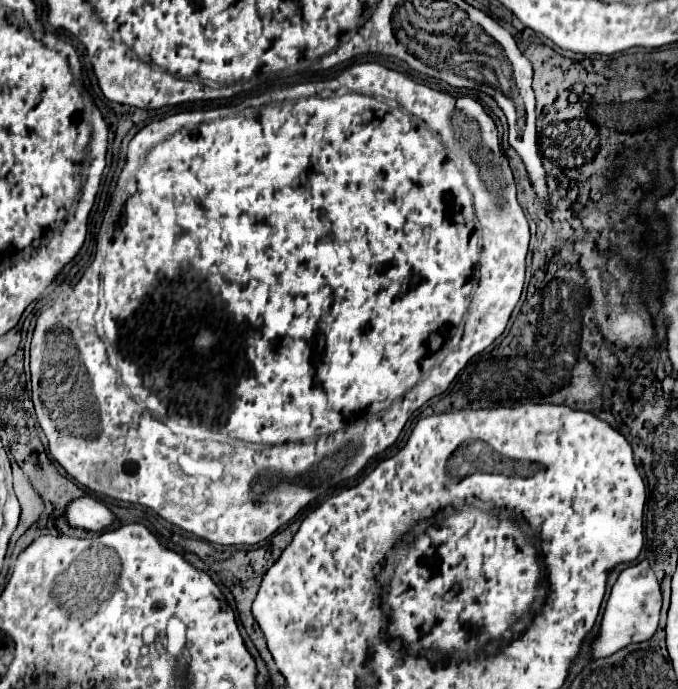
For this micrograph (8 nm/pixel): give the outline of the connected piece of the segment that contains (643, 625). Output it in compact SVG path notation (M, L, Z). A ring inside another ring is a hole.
M640 561L638 565L626 567L618 575L610 591L610 599L606 603L606 611L600 625L600 635L592 643L592 655L608 657L608 655L614 655L618 649L624 649L626 645L648 641L658 629L660 609L662 609L662 591L650 565L646 561Z

